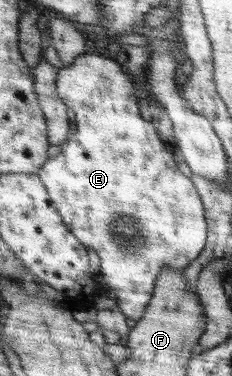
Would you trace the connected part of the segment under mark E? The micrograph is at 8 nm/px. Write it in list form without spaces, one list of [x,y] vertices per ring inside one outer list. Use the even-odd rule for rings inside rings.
[[[98,54],[78,55],[70,65],[62,69],[58,69],[59,79],[57,81],[57,92],[59,97],[67,104],[70,110],[72,121],[76,124],[76,133],[69,135],[69,139],[65,144],[61,145],[61,153],[57,157],[52,157],[43,164],[42,170],[37,174],[40,176],[51,200],[58,206],[59,212],[63,217],[68,229],[79,237],[82,244],[88,245],[95,250],[101,260],[100,273],[97,276],[100,288],[105,291],[112,291],[116,294],[116,303],[118,309],[128,319],[140,321],[142,319],[146,307],[153,298],[156,288],[156,280],[162,272],[162,268],[170,268],[170,270],[180,271],[187,266],[203,251],[207,239],[207,222],[205,219],[204,207],[199,197],[196,187],[176,166],[175,147],[164,143],[157,134],[156,123],[146,121],[140,115],[138,108],[138,97],[135,93],[134,86],[126,74],[122,72],[120,65],[110,60],[110,58],[102,58]]]

